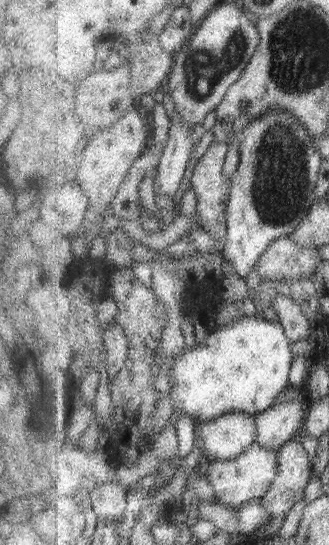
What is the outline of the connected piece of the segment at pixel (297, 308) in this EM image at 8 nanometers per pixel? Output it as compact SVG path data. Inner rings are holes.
M278 295L271 304L292 343L298 343L310 337L312 321L304 315L302 307L294 299L286 295Z

